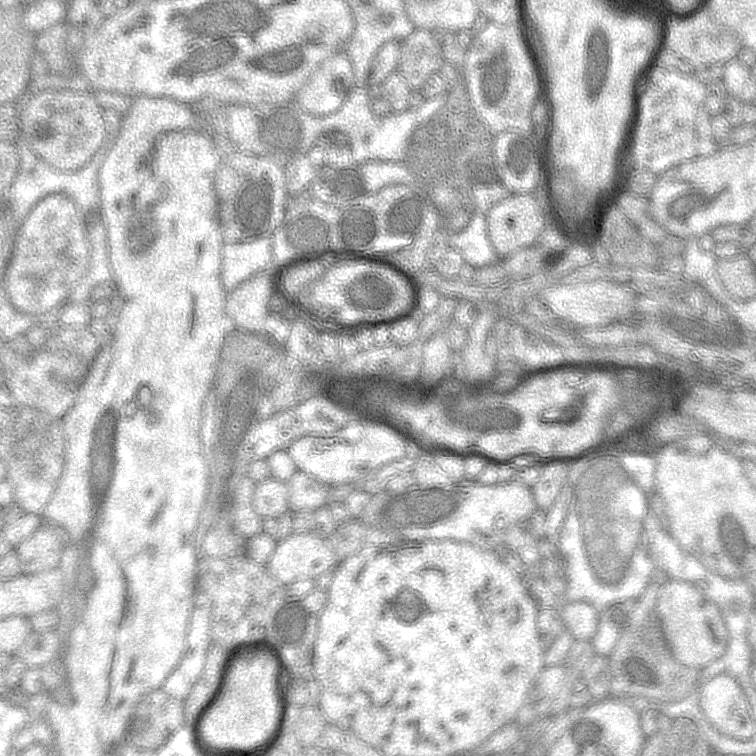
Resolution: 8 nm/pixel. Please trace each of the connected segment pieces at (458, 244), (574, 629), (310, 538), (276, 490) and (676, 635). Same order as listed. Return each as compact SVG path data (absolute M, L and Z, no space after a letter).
M477 210L468 226L460 233L448 230L445 216L444 227L440 228L448 231L449 247L458 251L465 262L477 268L495 263L501 258L489 240L486 220L486 215Z
M585 601L560 602L559 617L575 640L590 641L595 635L600 612Z
M312 532L292 533L278 542L267 568L275 579L289 585L299 580L315 580L338 563L339 558L330 547L327 537Z
M270 478L256 485L252 508L261 518L277 519L289 509L286 482Z
M668 580L659 588L656 609L665 639L678 662L694 668L703 668L726 651L729 632L721 612L695 585L683 580Z

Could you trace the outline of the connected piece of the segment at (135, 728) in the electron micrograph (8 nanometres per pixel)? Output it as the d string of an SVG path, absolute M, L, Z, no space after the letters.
M156 689L135 706L124 743L144 750L158 750L183 725L183 701Z

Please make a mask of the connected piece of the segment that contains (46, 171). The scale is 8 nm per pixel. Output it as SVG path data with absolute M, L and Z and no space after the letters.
M100 107L100 112L105 124L105 137L103 143L89 162L83 168L74 172L62 172L51 166L33 152L27 141L20 134L15 144L19 154L19 169L11 186L6 192L4 205L9 218L17 229L29 215L34 206L44 197L54 193L62 193L73 201L77 209L81 227L90 247L90 261L86 274L71 292L64 304L90 300L90 292L97 284L107 284L114 290L114 295L109 300L110 311L108 315L102 319L91 319L88 323L88 329L96 337L99 345L104 346L111 340L115 332L121 310L121 295L119 288L109 271L109 244L102 215L98 173L120 133L123 116L113 108Z

